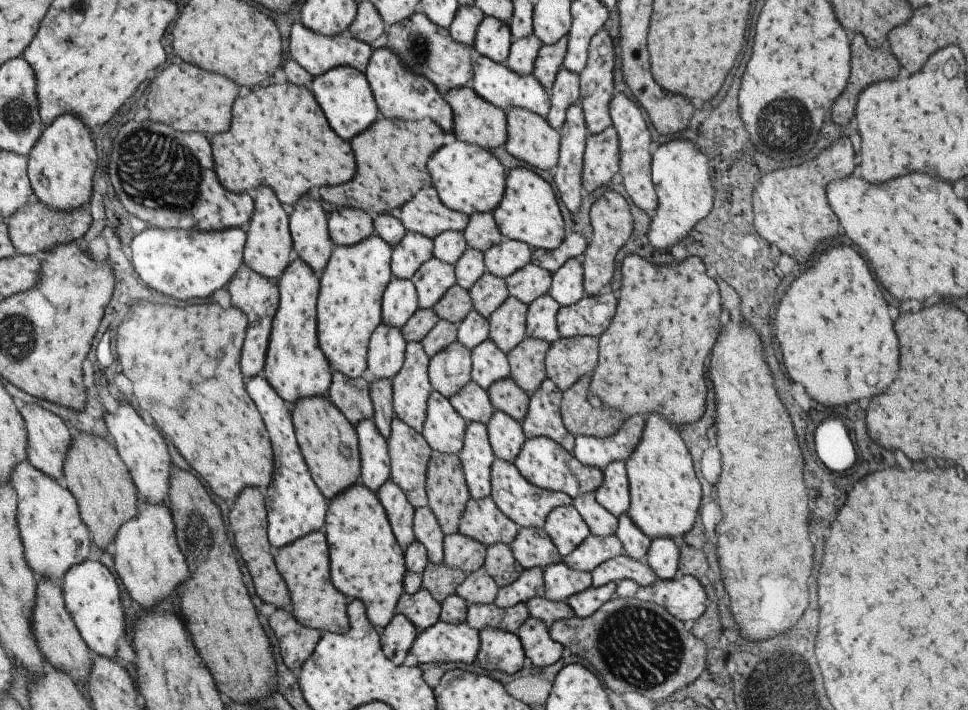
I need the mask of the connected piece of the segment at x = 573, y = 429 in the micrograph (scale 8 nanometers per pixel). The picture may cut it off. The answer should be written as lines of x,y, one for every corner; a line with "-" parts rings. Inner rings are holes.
580,377
569,389
563,392
561,417
564,426
575,437
580,435
606,438
614,434
624,418
620,410
592,406
588,400
591,377

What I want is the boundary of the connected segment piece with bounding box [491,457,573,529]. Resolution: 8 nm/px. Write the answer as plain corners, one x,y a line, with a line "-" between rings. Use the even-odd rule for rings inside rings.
495,457
491,468
491,497
499,506
499,509
514,522
517,522
521,527
545,528
545,522
548,514
559,506
573,504
573,498
568,494
560,491
551,491
540,488
528,482
516,465
511,462
506,462
501,458

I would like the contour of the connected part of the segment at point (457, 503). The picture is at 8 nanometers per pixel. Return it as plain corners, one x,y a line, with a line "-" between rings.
432,451
430,460
427,464
426,492
427,499
429,500
429,507
436,515
444,536
458,533
460,519
462,518
467,502
471,499
459,455

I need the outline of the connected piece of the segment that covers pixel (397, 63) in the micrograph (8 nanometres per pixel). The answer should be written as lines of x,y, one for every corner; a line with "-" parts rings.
388,47
374,49
364,73
370,83
381,116
402,118
407,121
416,121
428,116
436,124
440,124
447,133
452,133
452,107
444,100
441,92
430,79
413,73
392,49

